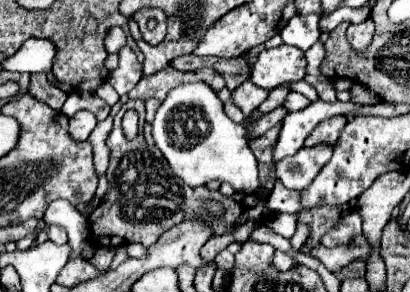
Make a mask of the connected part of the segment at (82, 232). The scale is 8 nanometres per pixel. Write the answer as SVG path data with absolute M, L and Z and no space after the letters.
M54 200L46 214L44 214L44 222L46 224L56 224L62 226L68 232L68 244L72 248L70 252L70 260L74 260L76 256L82 254L82 248L86 248L90 244L92 232L88 228L88 218L84 218L72 204L68 204L66 200Z

